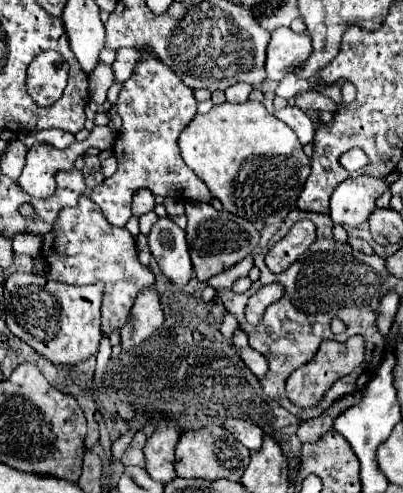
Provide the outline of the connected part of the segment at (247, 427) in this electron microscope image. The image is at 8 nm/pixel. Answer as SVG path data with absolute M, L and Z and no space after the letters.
M227 418L223 426L249 450L257 450L263 442L263 430L243 418Z

